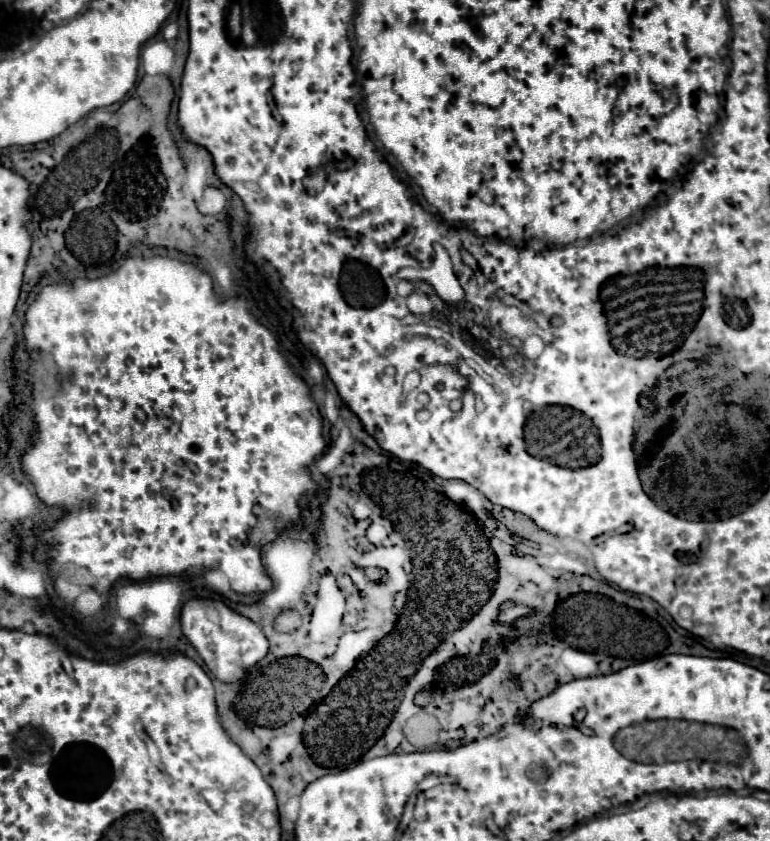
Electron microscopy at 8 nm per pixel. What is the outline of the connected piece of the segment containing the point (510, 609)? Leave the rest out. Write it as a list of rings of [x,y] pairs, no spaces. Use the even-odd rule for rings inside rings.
[[[507,602],[507,604],[501,608],[499,620],[505,622],[505,624],[509,624],[509,622],[515,622],[517,618],[521,618],[521,616],[525,616],[525,614],[529,614],[529,610],[525,610],[525,606],[517,606],[517,604]]]

